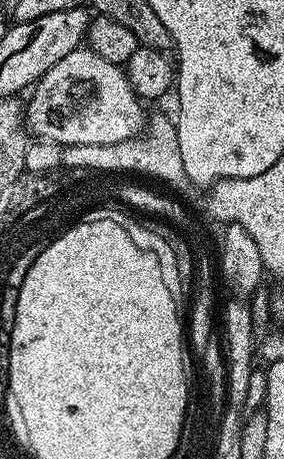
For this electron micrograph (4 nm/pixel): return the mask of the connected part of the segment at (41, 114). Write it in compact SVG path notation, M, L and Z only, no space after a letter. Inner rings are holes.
M87 48L58 60L58 64L31 87L31 94L32 99L26 102L27 129L37 139L59 142L61 147L116 144L137 137L146 122L141 99L130 88L127 73Z

